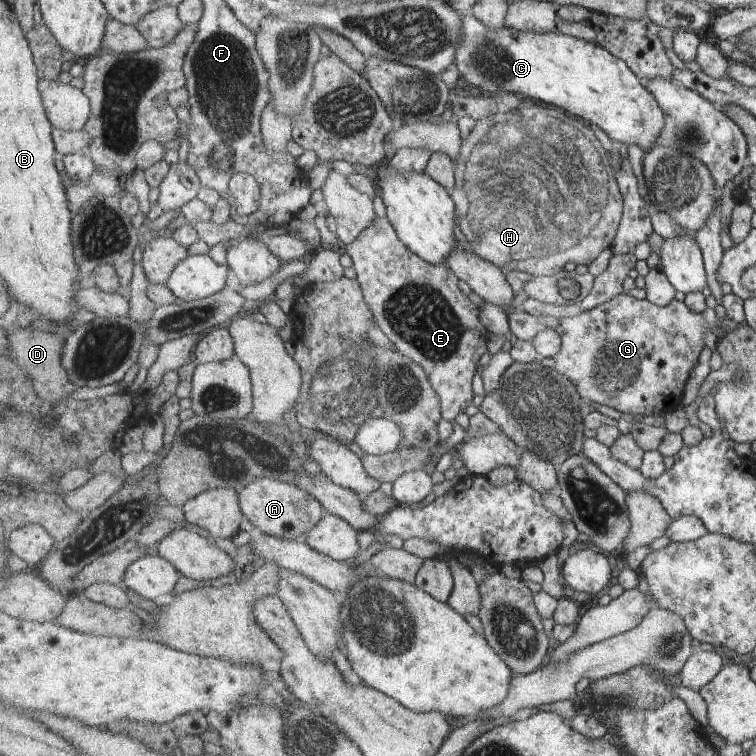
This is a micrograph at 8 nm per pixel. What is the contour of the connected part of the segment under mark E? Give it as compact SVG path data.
M388 218L375 219L373 226L367 228L367 232L363 232L353 244L346 247L346 252L353 260L356 279L362 286L364 297L380 330L397 350L426 370L431 384L442 398L443 418L453 422L473 404L473 380L477 372L477 362L487 352L489 332L487 327L483 326L480 307L463 294L463 290L459 288L460 278L447 261L443 264L431 264L423 260L399 238L398 231Z

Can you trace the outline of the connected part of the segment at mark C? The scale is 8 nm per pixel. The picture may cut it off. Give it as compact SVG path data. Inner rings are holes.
M472 10L461 13L463 34L455 44L456 67L460 76L487 94L520 94L535 101L559 106L592 125L600 126L612 140L627 147L637 144L646 153L656 146L663 128L665 112L655 95L621 58L613 56L598 43L575 38L559 30L539 34L513 30L511 26L485 26Z

